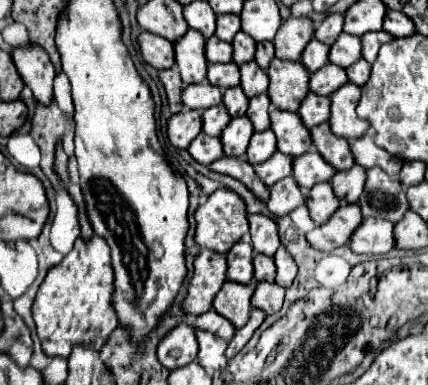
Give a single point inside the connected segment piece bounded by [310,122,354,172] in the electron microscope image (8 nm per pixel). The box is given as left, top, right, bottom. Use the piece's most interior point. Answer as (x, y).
(334, 150)

